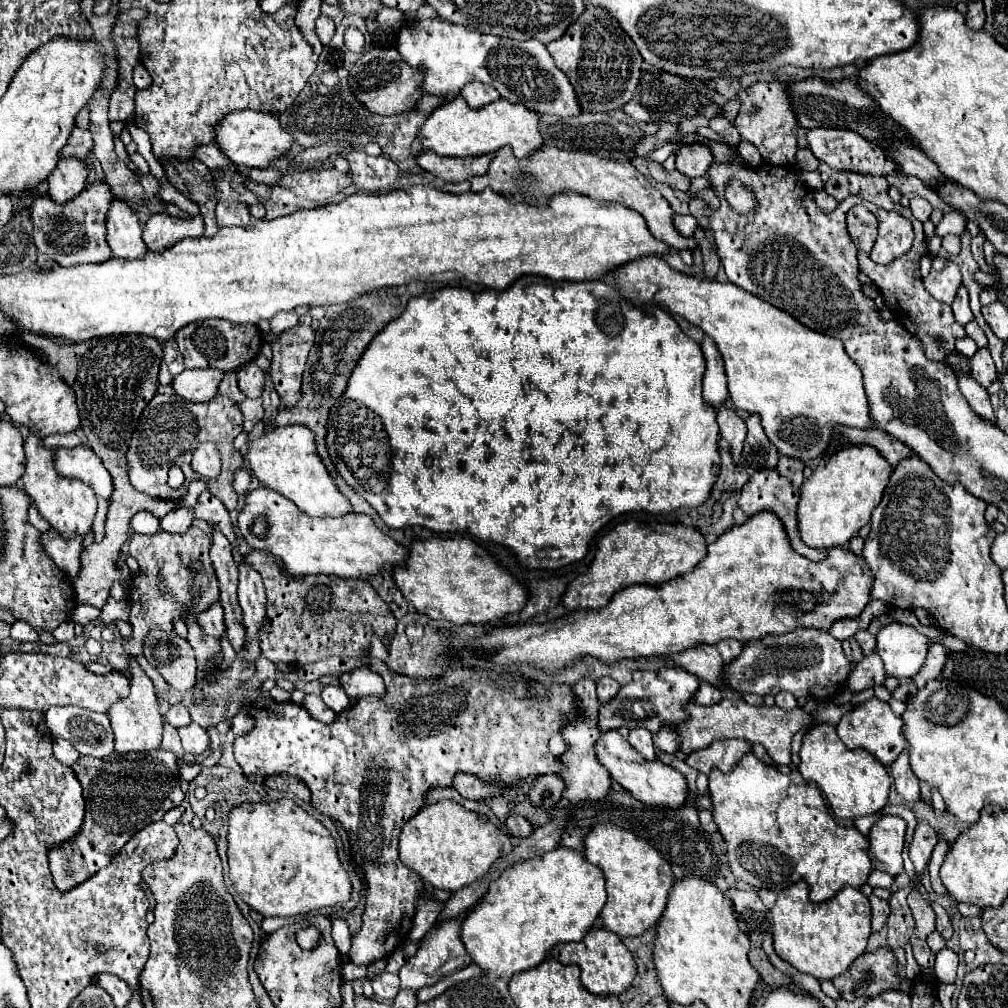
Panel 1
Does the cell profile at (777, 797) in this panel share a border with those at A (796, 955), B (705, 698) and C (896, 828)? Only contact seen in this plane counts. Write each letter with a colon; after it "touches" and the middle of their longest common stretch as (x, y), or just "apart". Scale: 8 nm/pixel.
A: touches (808, 891)
B: apart
C: touches (868, 852)

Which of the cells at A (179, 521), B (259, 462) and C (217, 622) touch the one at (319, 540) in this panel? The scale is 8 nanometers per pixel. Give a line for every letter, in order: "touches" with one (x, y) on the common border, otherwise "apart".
A: apart
B: touches (300, 508)
C: apart

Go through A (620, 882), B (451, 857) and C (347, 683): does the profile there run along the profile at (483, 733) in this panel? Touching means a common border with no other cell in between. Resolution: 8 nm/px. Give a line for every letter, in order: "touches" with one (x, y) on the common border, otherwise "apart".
A: apart
B: touches (399, 853)
C: touches (384, 683)

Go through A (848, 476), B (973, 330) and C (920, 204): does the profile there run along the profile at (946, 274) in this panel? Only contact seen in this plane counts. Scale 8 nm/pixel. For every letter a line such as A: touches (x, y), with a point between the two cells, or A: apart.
A: apart
B: apart
C: apart

